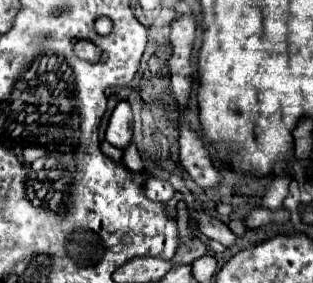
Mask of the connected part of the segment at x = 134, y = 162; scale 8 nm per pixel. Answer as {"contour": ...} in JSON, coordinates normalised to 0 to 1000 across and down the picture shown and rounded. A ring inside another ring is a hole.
{"contour":[[[415,502],[403,523],[396,523],[396,551],[390,551],[390,572],[415,594],[415,601],[454,601],[460,580],[454,580],[454,558],[441,544],[441,523],[428,502]]]}

